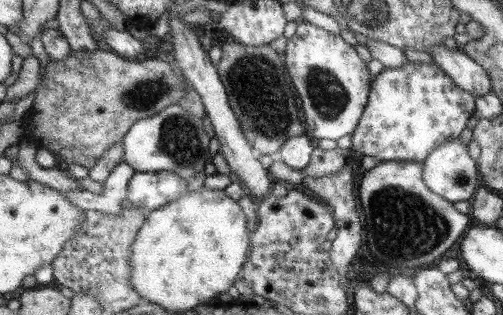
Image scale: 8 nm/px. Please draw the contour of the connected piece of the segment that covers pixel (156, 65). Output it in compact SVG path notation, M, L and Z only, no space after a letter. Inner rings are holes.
M109 49L106 51L91 52L91 54L89 54L89 52L79 52L79 54L75 54L75 51L71 51L67 60L61 62L49 60L46 66L43 82L41 82L37 93L35 93L31 111L26 114L27 124L23 138L26 137L38 149L44 149L56 154L61 166L64 167L69 164L81 164L81 166L90 169L92 166L97 165L99 159L103 158L103 153L105 153L109 147L113 147L115 143L121 143L122 138L126 136L127 131L130 129L131 125L135 124L135 121L141 121L142 118L149 118L151 115L159 114L166 106L178 104L179 98L184 95L184 92L187 92L185 91L185 84L183 84L183 80L179 79L179 72L175 70L174 65L168 61L157 59L156 55L144 61L134 61L125 59Z

